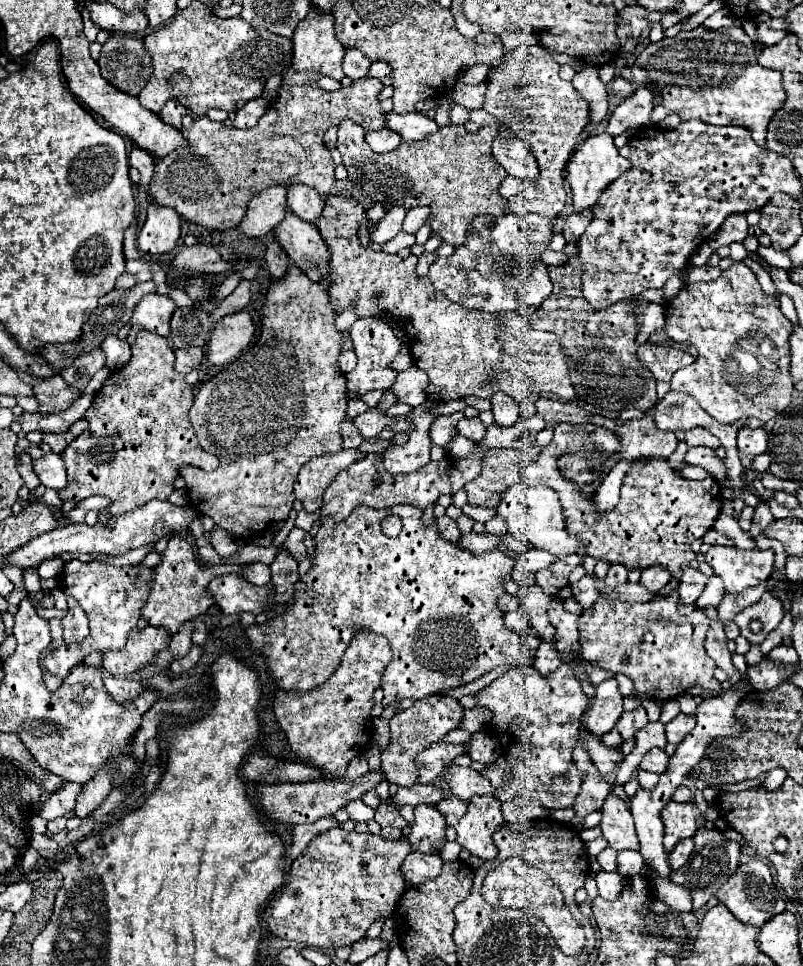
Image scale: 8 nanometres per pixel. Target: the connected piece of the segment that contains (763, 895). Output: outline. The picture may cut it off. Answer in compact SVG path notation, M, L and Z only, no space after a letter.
M749 861L737 867L737 871L723 883L723 887L715 893L715 897L719 899L719 903L723 903L741 923L753 925L753 927L761 927L765 921L773 919L775 915L785 911L785 901L781 899L771 871L763 861Z

